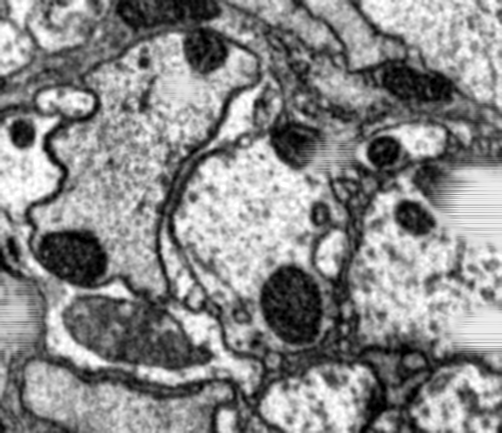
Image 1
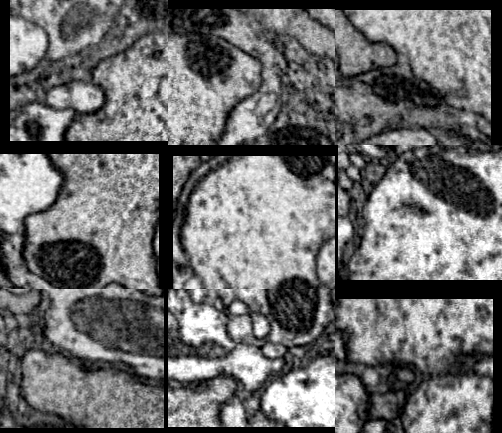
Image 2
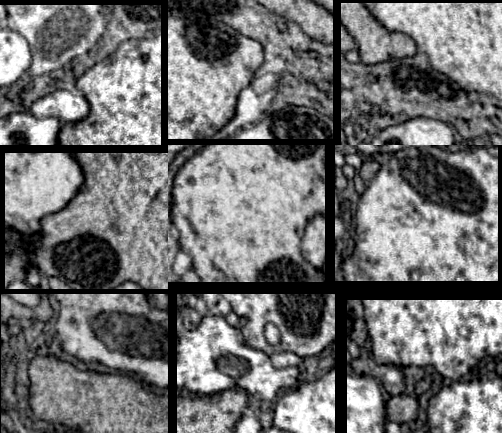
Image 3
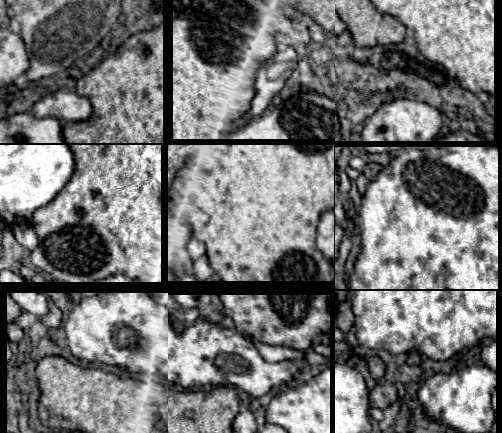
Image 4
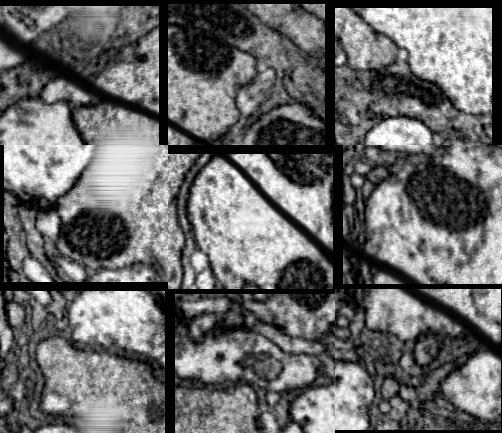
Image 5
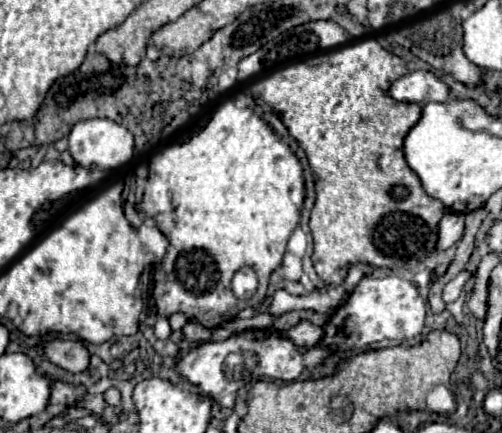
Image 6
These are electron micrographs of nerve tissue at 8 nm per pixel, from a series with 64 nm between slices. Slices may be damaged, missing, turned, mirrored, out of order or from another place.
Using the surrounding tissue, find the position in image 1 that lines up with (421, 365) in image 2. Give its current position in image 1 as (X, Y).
(430, 355)

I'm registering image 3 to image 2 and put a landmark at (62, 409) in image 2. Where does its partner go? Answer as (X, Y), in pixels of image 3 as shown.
(66, 420)

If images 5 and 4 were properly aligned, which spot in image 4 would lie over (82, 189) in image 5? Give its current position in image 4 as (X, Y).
(64, 205)

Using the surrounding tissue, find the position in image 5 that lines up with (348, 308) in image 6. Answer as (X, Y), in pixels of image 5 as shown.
(150, 312)

